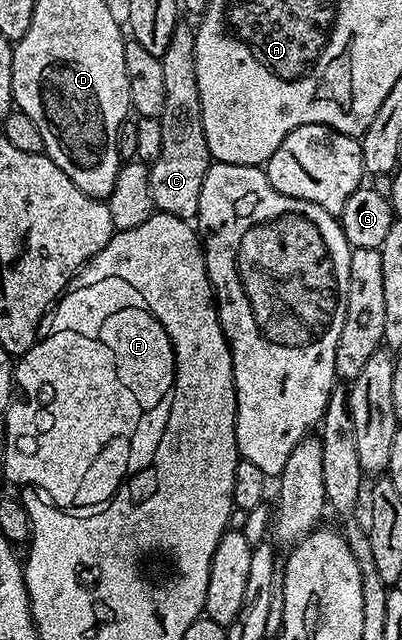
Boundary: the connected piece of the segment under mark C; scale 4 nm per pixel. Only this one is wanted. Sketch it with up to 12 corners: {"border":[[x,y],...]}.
{"border":[[176,23],[160,55],[162,152],[153,207],[192,220],[214,159],[202,128],[196,32]]}

